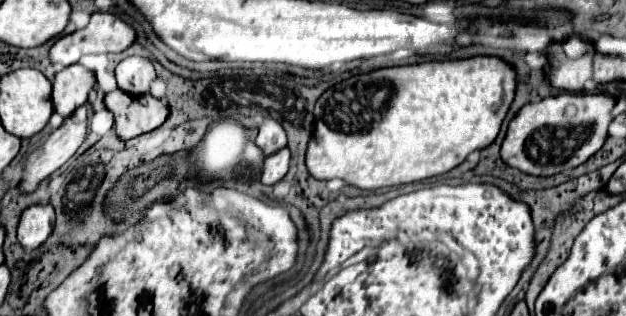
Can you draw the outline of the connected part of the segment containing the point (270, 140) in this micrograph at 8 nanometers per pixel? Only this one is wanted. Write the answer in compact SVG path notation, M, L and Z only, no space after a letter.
M265 117L263 125L259 127L257 147L261 147L261 151L265 155L269 155L269 153L283 149L285 145L287 145L287 135L285 135L285 129L281 127L281 123L275 121L273 117Z

